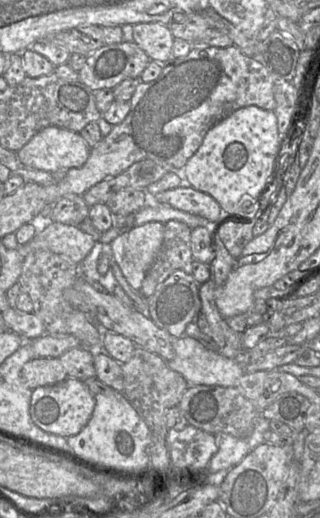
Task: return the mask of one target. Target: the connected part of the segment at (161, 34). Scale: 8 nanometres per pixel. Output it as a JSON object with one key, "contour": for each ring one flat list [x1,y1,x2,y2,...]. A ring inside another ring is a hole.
{"contour":[[159,22,133,25,133,42,149,56,151,61,165,64,171,59,178,59,172,56,174,40,169,27]]}

